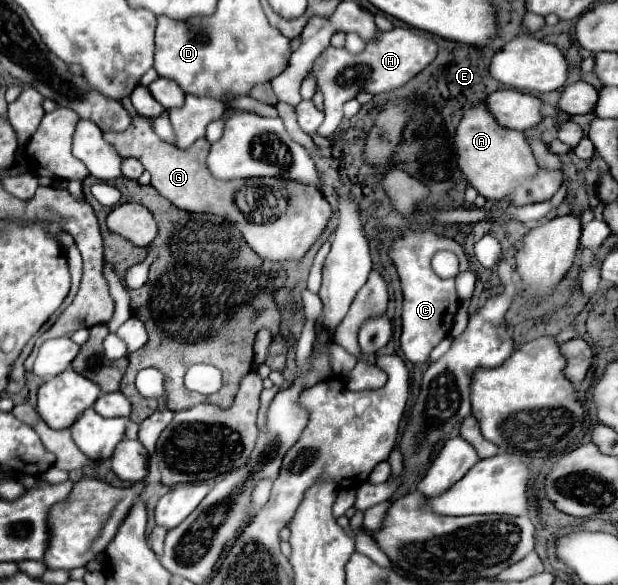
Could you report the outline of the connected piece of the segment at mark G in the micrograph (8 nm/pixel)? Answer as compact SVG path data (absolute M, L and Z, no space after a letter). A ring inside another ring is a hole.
M135 118L125 132L107 132L103 138L121 158L137 158L151 174L151 186L177 208L189 212L211 212L233 222L261 260L301 262L333 218L333 208L319 192L285 178L215 180L205 164L211 148L205 138L199 138L187 150L179 150L173 144L163 142L153 132L147 118Z

